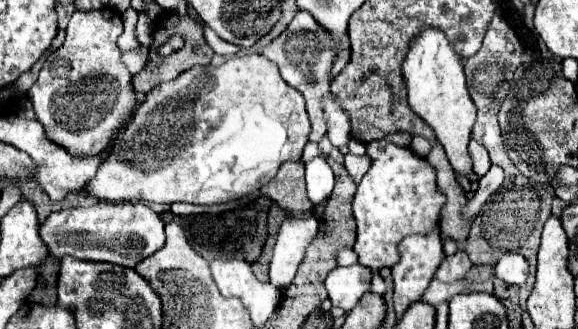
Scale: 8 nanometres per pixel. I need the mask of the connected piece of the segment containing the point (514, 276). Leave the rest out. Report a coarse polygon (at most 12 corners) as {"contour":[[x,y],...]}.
{"contour":[[504,253],[496,277],[508,285],[522,285],[528,261],[518,253]]}

